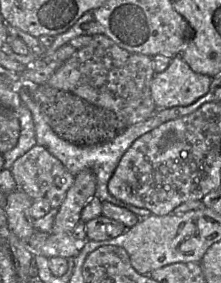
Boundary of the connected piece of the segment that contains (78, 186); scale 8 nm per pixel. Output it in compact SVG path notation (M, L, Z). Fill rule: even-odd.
M91 169L82 170L75 176L73 185L57 209L51 233L71 233L80 221L83 208L95 195L96 185L96 175Z

